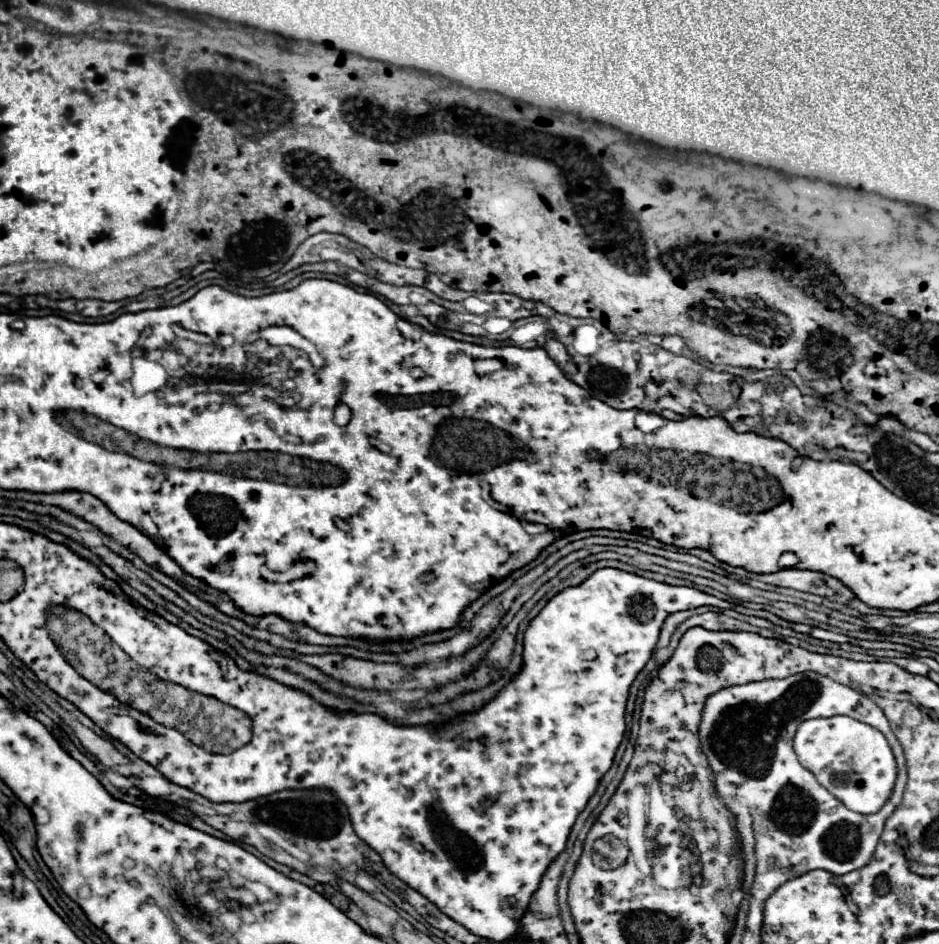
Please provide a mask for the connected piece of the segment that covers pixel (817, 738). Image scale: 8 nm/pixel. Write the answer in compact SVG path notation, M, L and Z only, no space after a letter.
M848 716L808 719L800 724L794 736L794 751L800 763L814 773L834 797L858 813L876 813L890 799L896 783L894 755L886 737Z

